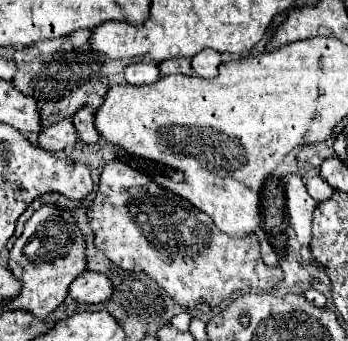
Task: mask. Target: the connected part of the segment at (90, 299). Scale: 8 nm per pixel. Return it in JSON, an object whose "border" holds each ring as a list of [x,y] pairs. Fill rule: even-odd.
{"border":[[[85,270],[69,286],[69,296],[81,304],[103,304],[111,298],[113,286],[111,280],[99,272]]]}

